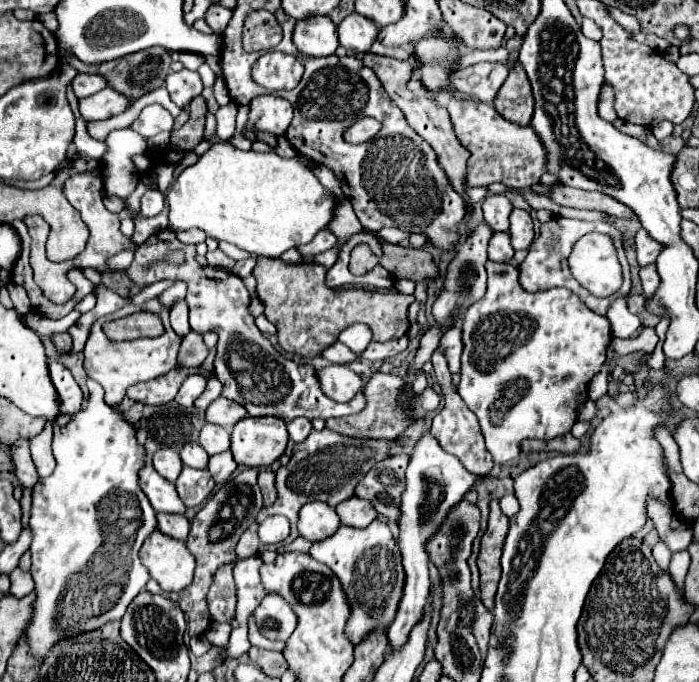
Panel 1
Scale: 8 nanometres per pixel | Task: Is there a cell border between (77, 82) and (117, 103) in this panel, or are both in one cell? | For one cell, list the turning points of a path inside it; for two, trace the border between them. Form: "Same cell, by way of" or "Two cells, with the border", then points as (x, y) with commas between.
Two cells, with the border (79, 100), (83, 99), (84, 97), (89, 97), (90, 95), (94, 95), (94, 93), (102, 91), (102, 89), (105, 89), (107, 86)

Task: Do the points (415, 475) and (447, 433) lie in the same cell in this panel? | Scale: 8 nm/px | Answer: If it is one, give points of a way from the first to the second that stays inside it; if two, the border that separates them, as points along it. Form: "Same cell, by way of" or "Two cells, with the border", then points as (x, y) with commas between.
Two cells, with the border (429, 430), (448, 453), (455, 455), (470, 473), (475, 473), (478, 477)

